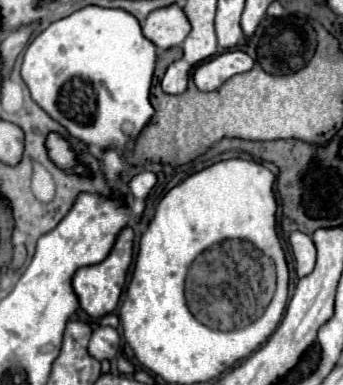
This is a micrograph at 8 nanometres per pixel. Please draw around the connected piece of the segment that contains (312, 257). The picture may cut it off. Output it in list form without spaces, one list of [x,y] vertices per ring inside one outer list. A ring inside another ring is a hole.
[[[294,231],[290,235],[290,245],[296,257],[296,273],[298,277],[306,277],[308,273],[312,273],[314,265],[316,265],[316,247],[310,235],[302,233],[302,231]]]

